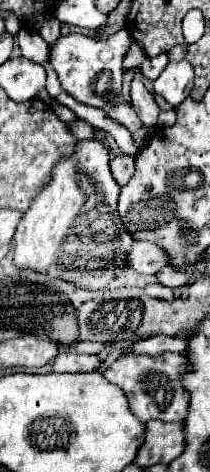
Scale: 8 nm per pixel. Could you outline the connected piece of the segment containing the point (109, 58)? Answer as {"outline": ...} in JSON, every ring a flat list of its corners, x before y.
{"outline":[[119,30,109,40,95,40,83,34,61,34,51,44,49,64,57,72,61,88,67,90,77,102,103,108,113,120,123,124,129,132,137,132,139,128,143,128,143,122,137,118,133,106,121,98,121,78,123,78,121,60,129,50,131,42,133,40,127,30]]}

